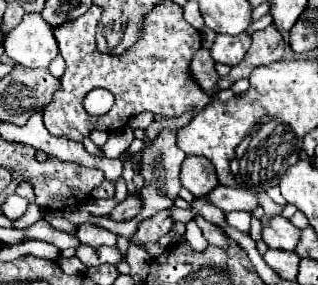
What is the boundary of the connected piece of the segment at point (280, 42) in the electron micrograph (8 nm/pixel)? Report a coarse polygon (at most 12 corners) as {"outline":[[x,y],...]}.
{"outline":[[273,26],[253,32],[245,60],[217,82],[231,88],[257,66],[281,60],[287,48]]}

